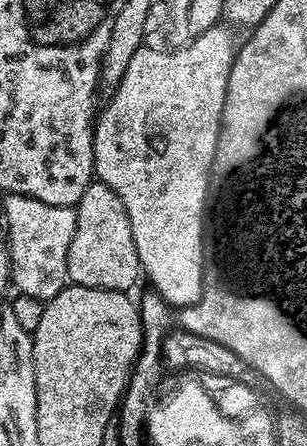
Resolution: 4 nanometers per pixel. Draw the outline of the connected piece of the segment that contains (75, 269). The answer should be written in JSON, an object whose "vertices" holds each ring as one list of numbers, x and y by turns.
{"vertices":[[94,182,83,190,83,198,77,205,75,238,67,254,68,279,88,288,112,288,129,290,142,275,139,254,135,250,135,238,131,234,131,222,125,207,119,202,115,190,106,184]]}

